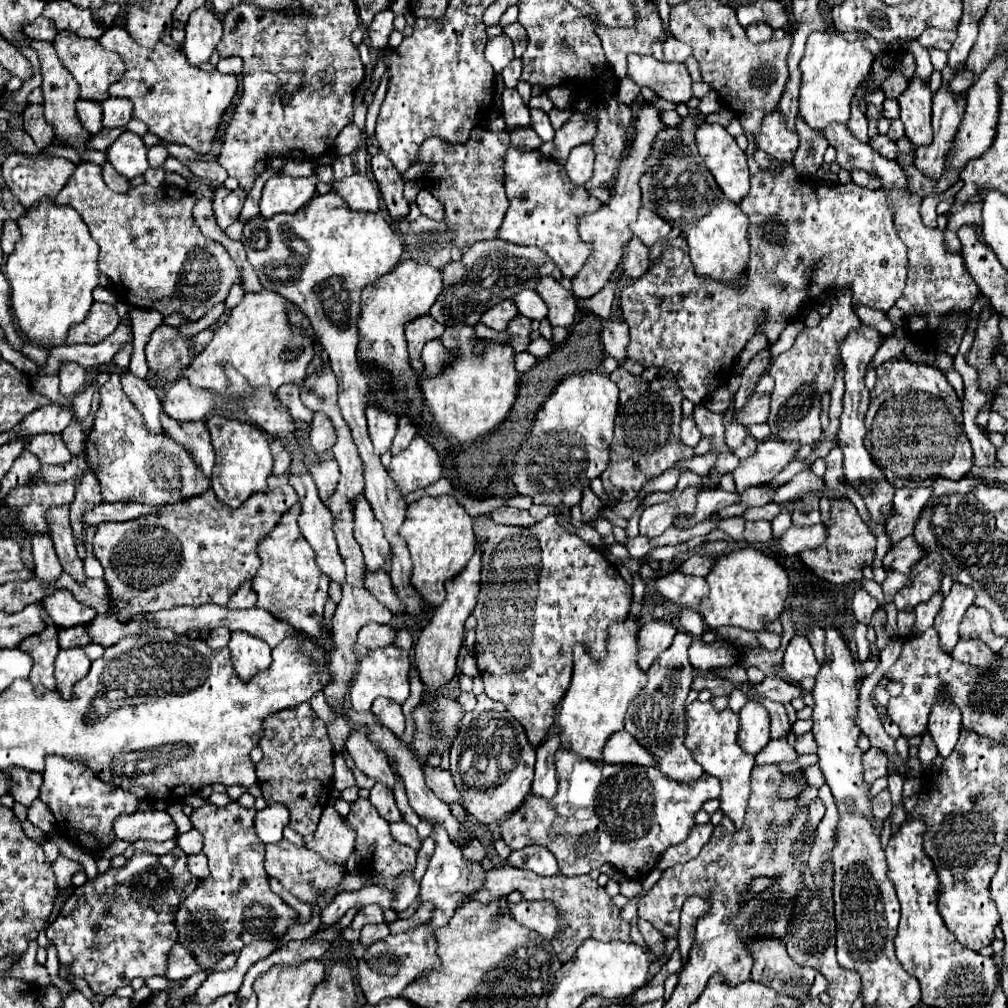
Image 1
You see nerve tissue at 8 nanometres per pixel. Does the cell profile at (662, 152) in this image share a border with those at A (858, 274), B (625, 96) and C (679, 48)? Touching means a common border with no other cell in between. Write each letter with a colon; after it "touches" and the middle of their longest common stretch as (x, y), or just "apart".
A: touches (749, 250)
B: apart
C: apart

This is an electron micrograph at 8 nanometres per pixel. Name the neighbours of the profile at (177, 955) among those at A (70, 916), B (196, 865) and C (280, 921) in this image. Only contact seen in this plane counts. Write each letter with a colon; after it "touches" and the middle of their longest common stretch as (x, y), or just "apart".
A: touches (167, 958)
B: apart
C: touches (192, 955)

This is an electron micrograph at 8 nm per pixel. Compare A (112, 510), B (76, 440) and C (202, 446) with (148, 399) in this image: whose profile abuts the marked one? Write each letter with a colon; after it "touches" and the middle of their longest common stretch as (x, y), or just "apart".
A: apart
B: apart
C: touches (160, 421)

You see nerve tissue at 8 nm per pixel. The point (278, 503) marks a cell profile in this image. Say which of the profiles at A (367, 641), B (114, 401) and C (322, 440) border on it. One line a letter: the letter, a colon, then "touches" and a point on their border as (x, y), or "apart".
A: apart
B: touches (184, 499)
C: apart

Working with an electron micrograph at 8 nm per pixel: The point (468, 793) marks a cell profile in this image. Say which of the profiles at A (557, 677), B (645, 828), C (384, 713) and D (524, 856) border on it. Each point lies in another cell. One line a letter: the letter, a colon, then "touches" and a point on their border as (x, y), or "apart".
A: touches (512, 717)
B: touches (514, 810)
C: apart
D: apart

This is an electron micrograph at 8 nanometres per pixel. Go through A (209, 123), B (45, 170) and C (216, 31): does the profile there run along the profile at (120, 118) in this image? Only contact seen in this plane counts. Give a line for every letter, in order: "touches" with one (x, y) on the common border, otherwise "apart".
A: touches (128, 99)
B: apart
C: apart

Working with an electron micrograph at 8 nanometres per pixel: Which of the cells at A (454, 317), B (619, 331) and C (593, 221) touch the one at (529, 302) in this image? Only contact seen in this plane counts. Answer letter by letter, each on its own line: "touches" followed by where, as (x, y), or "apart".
A: touches (522, 288)
B: apart
C: apart

